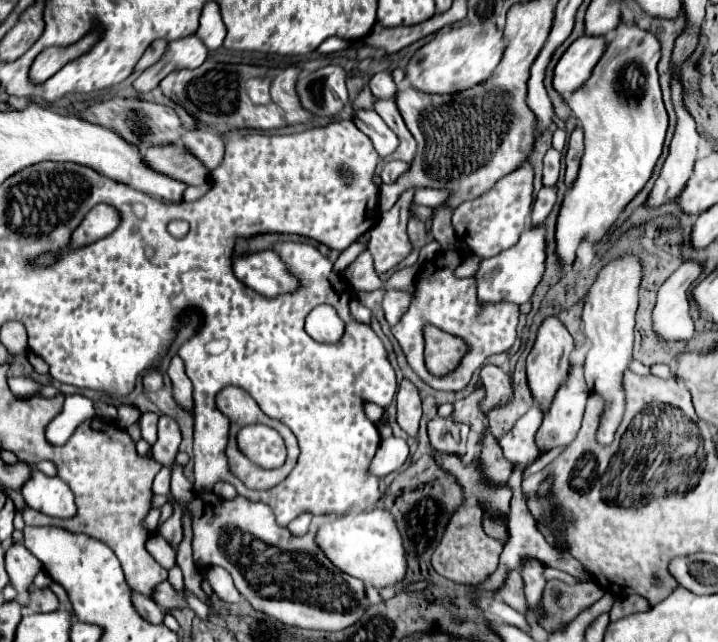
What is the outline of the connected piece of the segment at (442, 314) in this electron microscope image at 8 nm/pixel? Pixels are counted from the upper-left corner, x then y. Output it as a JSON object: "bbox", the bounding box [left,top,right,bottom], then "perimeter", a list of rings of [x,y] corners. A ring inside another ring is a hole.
{"bbox":[394,251,518,391],"perimeter":[[[440,251],[434,259],[424,263],[422,269],[422,281],[418,283],[416,297],[412,299],[408,311],[402,315],[402,319],[394,325],[394,337],[398,339],[410,367],[416,371],[418,377],[424,379],[434,389],[444,391],[460,391],[470,383],[472,373],[482,367],[484,359],[494,353],[504,353],[512,347],[516,341],[516,325],[518,325],[518,305],[512,303],[498,303],[480,307],[476,299],[476,283],[472,277],[468,279],[456,279],[454,269],[460,265],[462,257],[458,251]],[[432,323],[445,332],[462,337],[466,345],[470,345],[470,353],[462,357],[462,365],[454,369],[454,373],[446,377],[434,377],[424,363],[424,343],[422,343],[422,325]]]}

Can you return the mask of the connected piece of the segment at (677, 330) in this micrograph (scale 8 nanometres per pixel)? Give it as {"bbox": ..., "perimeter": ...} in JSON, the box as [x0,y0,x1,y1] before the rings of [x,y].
{"bbox":[652,263,702,343],"perimeter":[[[684,263],[660,287],[656,307],[652,311],[652,329],[654,329],[654,335],[658,337],[658,341],[672,343],[672,341],[690,341],[694,337],[694,323],[690,319],[690,305],[692,305],[690,287],[698,279],[700,271],[702,271],[702,267],[698,263]]]}

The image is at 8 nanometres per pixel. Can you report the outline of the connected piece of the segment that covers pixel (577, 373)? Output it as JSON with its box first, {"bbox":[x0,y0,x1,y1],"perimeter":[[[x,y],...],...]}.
{"bbox":[536,365,588,449],"perimeter":[[[572,365],[568,381],[558,389],[550,411],[544,415],[544,421],[536,433],[536,443],[540,449],[570,445],[570,441],[574,441],[582,423],[586,397],[588,387],[584,383],[582,367]]]}

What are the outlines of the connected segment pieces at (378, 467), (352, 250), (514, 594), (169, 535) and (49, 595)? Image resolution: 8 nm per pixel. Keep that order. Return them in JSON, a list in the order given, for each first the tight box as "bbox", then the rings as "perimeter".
[{"bbox":[372,437,408,477],"perimeter":[[[388,437],[380,443],[380,449],[372,461],[372,473],[376,473],[376,477],[386,477],[388,473],[400,469],[408,459],[408,445],[406,441],[398,439],[398,437]]]},{"bbox":[334,243,366,273],"perimeter":[[[352,243],[348,249],[344,249],[342,253],[340,253],[340,257],[336,259],[336,263],[334,263],[334,267],[342,273],[342,269],[346,269],[346,265],[350,265],[360,253],[362,253],[366,249],[366,245],[362,245],[362,243]]]},{"bbox":[496,573,532,615],"perimeter":[[[508,573],[508,577],[506,577],[506,581],[504,581],[504,585],[496,591],[496,597],[498,599],[502,599],[504,603],[508,603],[510,607],[514,607],[518,613],[522,613],[522,615],[528,615],[532,609],[528,607],[528,603],[526,603],[526,597],[524,597],[524,593],[522,593],[522,579],[520,579],[520,575],[518,573]]]},{"bbox":[158,501,182,547],"perimeter":[[[174,501],[174,515],[170,519],[166,519],[160,527],[158,527],[158,533],[170,541],[174,547],[182,541],[182,509],[180,505]]]},{"bbox":[26,587,60,613],"perimeter":[[[46,587],[46,589],[32,589],[26,607],[32,609],[34,613],[50,613],[58,609],[60,603],[58,603],[58,597],[52,593],[52,589]]]}]

